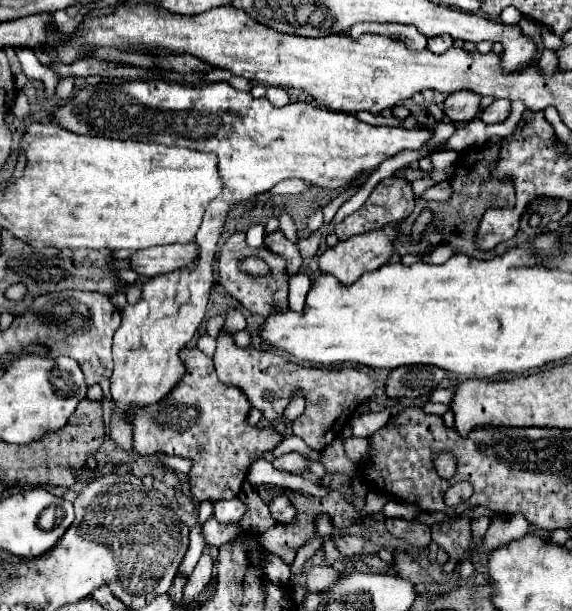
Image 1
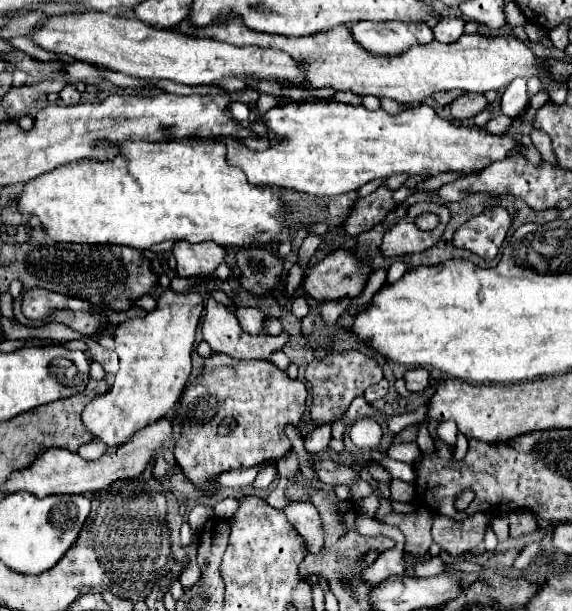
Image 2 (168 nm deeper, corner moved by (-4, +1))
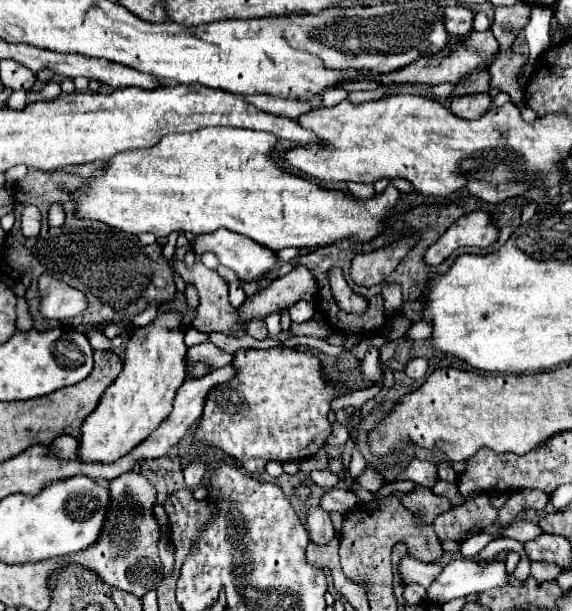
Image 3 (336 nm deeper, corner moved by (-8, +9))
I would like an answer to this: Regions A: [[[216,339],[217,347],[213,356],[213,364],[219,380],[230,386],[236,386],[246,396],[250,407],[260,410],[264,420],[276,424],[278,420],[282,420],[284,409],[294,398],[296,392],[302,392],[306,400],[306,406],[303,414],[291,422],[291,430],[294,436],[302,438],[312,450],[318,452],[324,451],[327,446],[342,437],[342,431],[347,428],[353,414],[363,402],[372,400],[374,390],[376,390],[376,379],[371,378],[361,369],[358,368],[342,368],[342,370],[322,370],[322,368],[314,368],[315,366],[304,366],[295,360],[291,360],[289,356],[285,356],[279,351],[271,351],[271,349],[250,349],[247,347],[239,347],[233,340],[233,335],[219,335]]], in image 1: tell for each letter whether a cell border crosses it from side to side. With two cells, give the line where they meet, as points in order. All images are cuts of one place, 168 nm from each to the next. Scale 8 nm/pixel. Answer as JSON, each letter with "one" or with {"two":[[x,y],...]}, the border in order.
{"A":"one"}

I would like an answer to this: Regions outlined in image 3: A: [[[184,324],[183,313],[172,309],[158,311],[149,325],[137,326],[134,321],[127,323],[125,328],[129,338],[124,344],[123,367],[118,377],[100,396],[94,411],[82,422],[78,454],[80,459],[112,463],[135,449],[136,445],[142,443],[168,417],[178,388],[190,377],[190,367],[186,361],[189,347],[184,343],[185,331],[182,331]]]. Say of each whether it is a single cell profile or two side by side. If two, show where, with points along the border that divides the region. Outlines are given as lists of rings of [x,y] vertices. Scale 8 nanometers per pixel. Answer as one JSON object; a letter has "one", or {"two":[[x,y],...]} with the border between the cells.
{"A":"one"}

